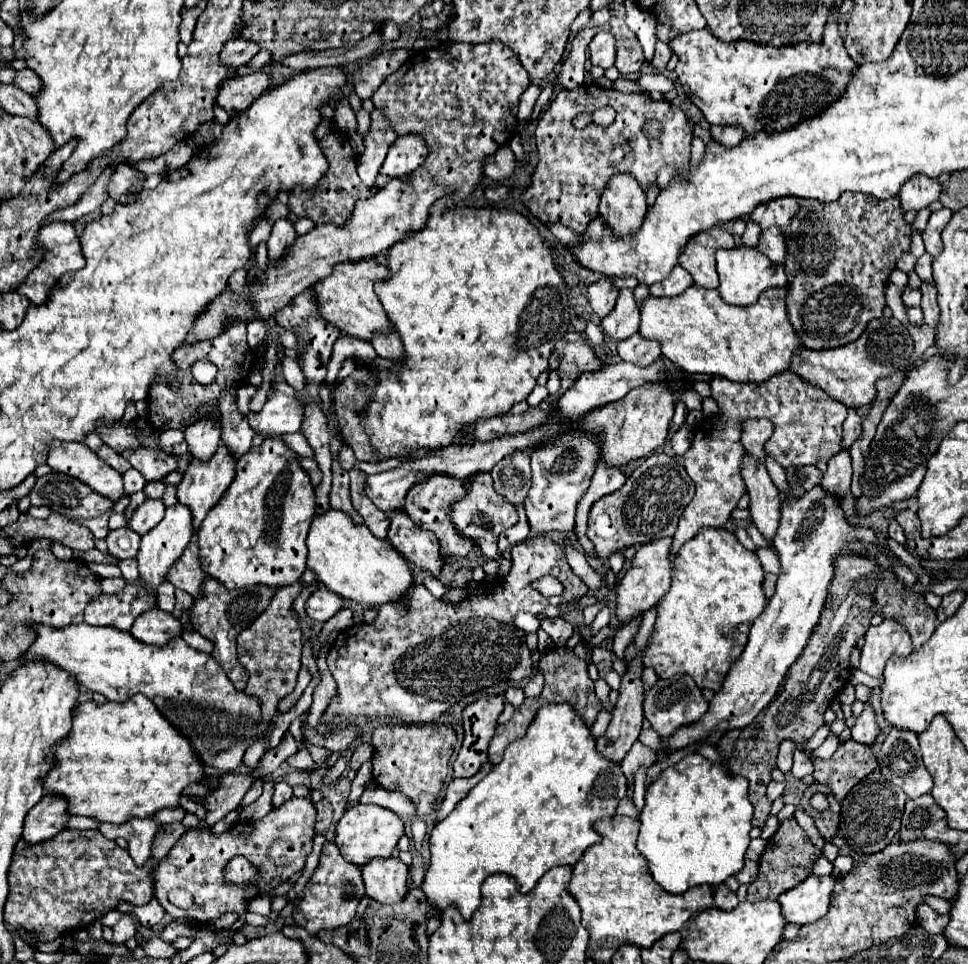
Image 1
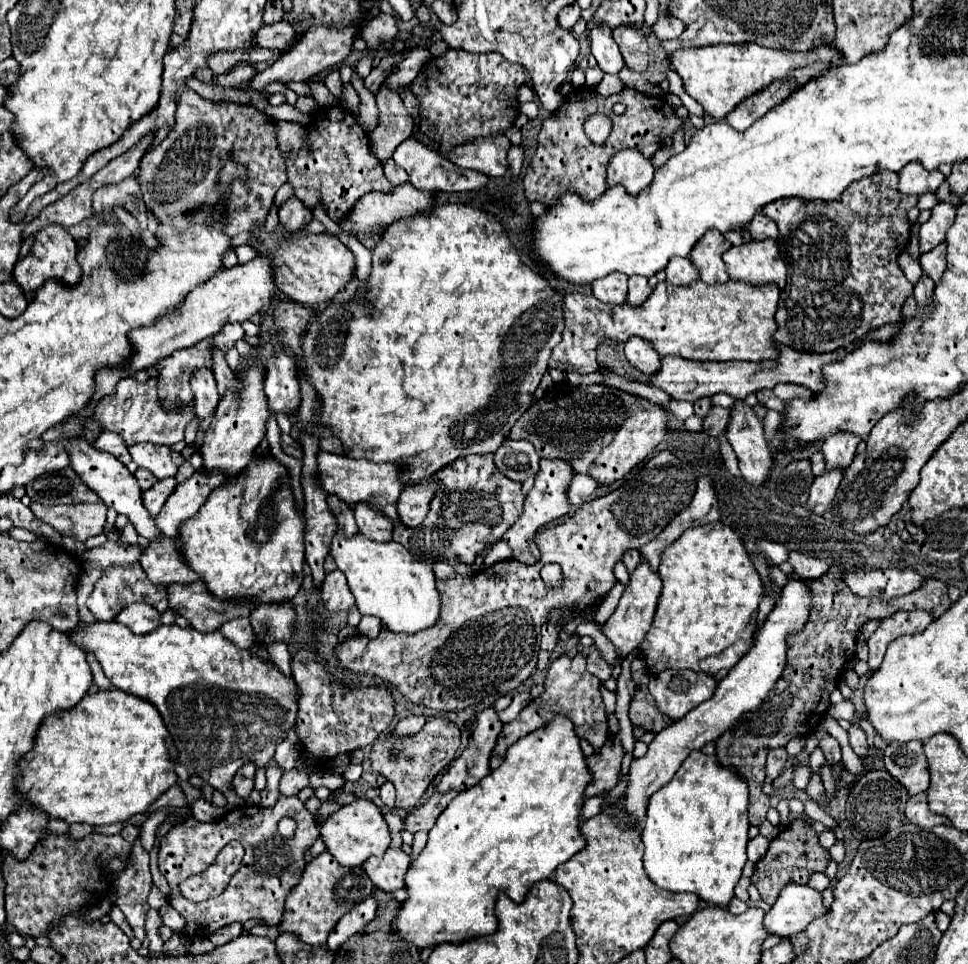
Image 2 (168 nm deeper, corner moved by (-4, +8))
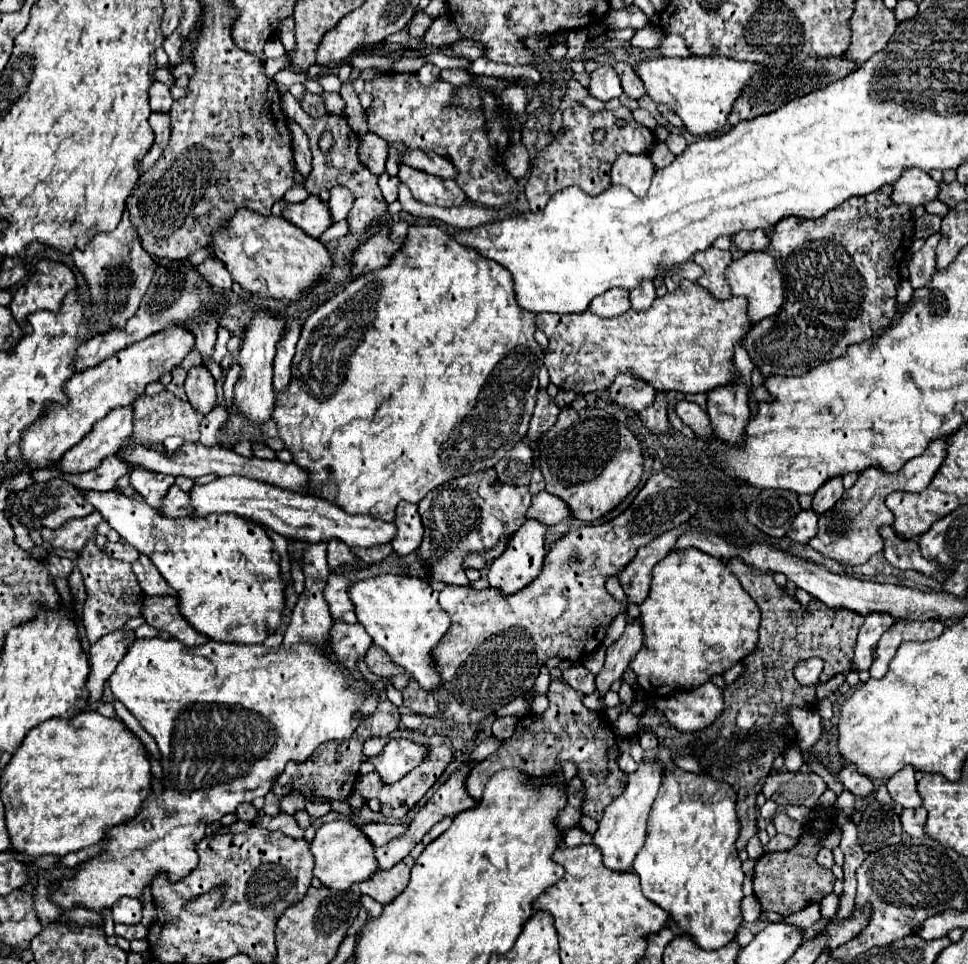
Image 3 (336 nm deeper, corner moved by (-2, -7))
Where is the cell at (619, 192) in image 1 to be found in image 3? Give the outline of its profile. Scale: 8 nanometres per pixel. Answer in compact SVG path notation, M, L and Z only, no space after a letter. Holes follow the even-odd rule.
M620 154L610 170L612 184L626 186L638 198L646 196L652 174L654 166L646 154Z

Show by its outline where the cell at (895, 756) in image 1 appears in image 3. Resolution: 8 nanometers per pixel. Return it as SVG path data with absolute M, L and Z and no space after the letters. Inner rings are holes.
M904 766L900 772L896 772L888 782L888 792L894 802L898 802L902 808L918 808L922 806L922 798L916 790L916 770L912 766Z

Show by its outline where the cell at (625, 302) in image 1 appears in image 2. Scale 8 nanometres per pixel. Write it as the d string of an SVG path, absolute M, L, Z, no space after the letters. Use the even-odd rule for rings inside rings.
M634 275L634 277L628 279L628 299L626 301L630 305L640 305L640 303L646 301L650 291L652 291L652 287L648 285L648 277Z

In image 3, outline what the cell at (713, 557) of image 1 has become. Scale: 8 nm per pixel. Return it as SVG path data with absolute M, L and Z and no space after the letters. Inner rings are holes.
M686 548L682 552L670 552L656 564L652 572L652 592L640 604L640 620L644 624L646 640L630 668L638 674L638 684L648 698L662 698L710 682L712 676L724 674L744 656L752 654L758 642L760 610L724 560L696 548Z

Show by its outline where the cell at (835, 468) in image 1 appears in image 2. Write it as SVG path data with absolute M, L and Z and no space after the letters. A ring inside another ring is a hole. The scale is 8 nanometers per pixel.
M828 471L814 479L814 483L810 487L810 501L806 501L806 505L812 513L822 515L826 511L826 507L830 505L830 501L834 499L834 495L838 491L840 479L842 479L840 471Z

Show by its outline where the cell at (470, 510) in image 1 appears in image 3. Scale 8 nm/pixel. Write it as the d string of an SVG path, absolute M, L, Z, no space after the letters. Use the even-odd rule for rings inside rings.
M494 468L468 474L432 490L432 494L418 502L418 512L424 520L424 540L418 554L428 566L428 580L468 586L468 578L464 576L464 560L470 554L484 554L492 550L502 538L516 532L516 528L524 522L530 504L532 496L528 486L502 484Z

